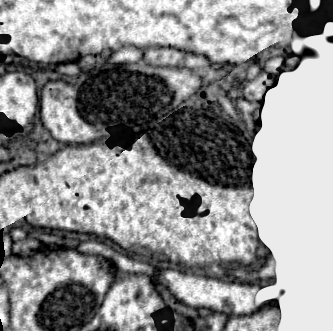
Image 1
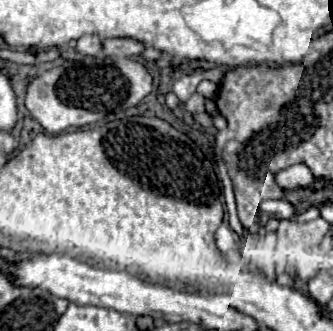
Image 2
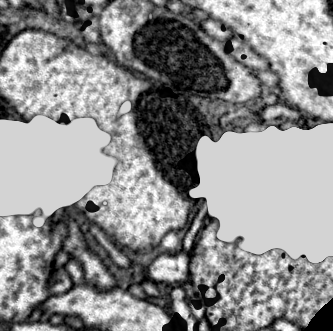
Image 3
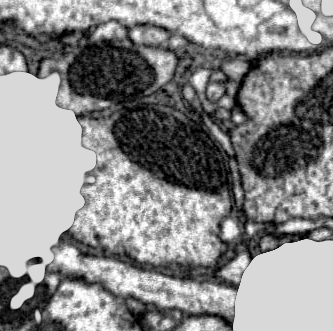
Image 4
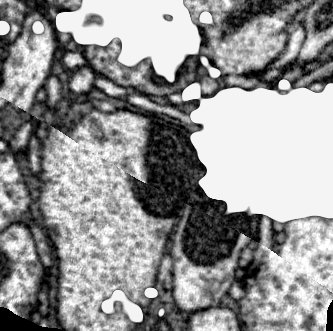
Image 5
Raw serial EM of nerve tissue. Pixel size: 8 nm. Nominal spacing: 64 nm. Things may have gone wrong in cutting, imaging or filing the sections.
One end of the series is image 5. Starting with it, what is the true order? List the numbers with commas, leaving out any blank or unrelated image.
5, 3, 1, 4, 2

